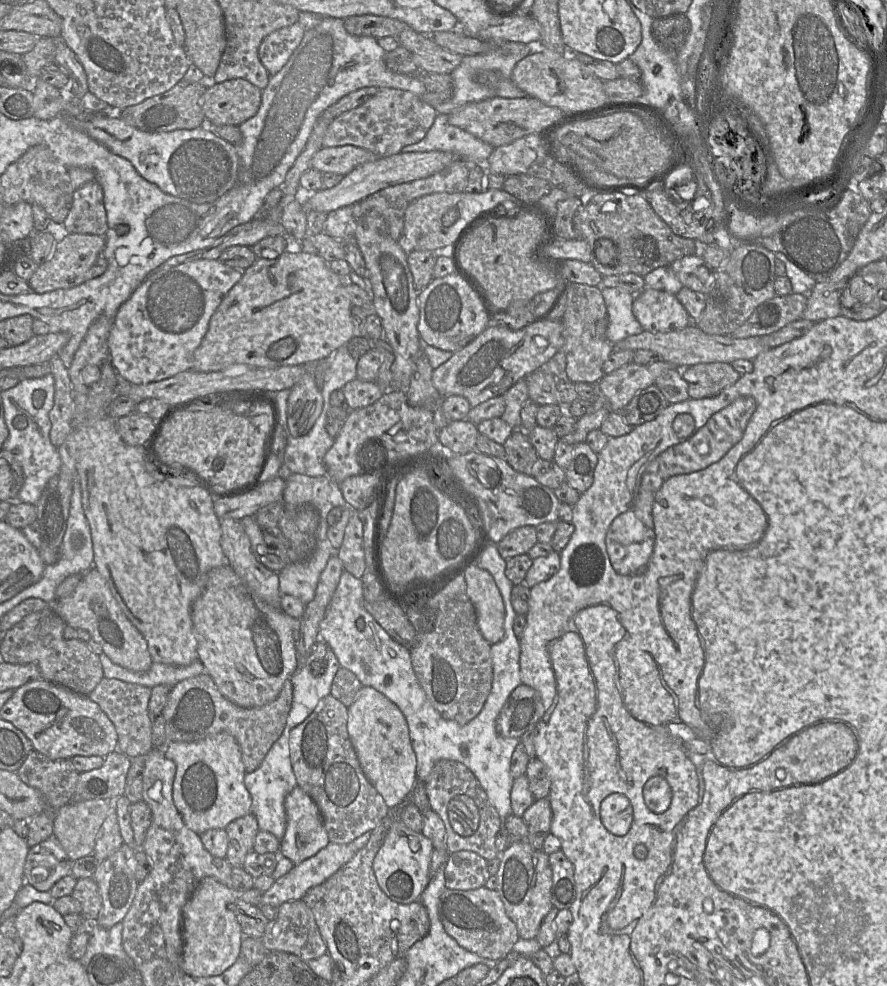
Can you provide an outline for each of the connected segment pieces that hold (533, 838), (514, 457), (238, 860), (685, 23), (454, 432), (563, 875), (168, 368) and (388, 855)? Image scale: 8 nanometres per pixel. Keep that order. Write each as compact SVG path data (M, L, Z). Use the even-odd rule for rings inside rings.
M548 797L535 799L522 818L528 826L526 840L536 850L542 850L545 838L551 833L552 810Z
M521 429L513 430L503 447L506 452L506 461L514 470L532 475L533 465L539 457L526 431Z
M250 812L230 822L225 828L228 836L226 859L232 868L243 867L246 855L254 851L255 837L260 830L255 816Z
M685 13L653 18L652 37L656 44L669 57L675 58L686 41L690 31L690 22Z
M467 419L451 421L438 434L440 444L447 449L447 454L463 455L475 451L477 438L479 436L477 425Z
M560 849L549 855L552 869L552 905L558 910L570 909L576 898L574 867Z
M195 259L186 261L170 268L156 269L150 273L147 278L137 287L133 294L118 309L110 332L108 345L111 362L120 376L134 384L146 384L160 381L177 373L192 368L194 351L201 344L209 327L210 319L219 307L227 293L241 280L245 270L239 270L223 264L219 259Z
M402 821L394 822L373 861L373 871L382 891L400 904L418 901L431 879L433 850L433 842L422 832L409 829Z

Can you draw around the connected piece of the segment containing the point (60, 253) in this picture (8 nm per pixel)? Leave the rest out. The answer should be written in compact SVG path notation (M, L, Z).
M67 234L58 241L51 257L39 265L28 281L31 290L36 293L46 293L56 289L69 289L89 280L88 272L102 255L106 240L104 236L91 234Z

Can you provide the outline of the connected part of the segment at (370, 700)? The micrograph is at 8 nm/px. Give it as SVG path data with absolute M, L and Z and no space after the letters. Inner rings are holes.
M363 686L348 708L347 729L362 771L386 805L394 808L408 802L418 779L416 754L407 721L398 706L376 689Z

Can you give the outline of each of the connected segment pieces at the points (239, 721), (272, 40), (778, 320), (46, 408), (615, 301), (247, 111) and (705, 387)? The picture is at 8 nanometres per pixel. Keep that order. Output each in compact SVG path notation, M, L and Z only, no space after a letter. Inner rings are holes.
M208 673L187 678L174 685L161 712L165 720L167 742L195 742L218 733L227 733L237 741L246 772L255 771L272 745L281 736L292 707L293 684L286 680L279 695L268 704L243 708L226 699Z
M297 22L264 38L259 47L259 58L271 76L278 73L288 62L305 32L302 25Z
M804 294L775 295L759 304L749 318L729 336L734 338L761 337L771 334L790 322L802 319L807 304Z
M52 373L41 378L27 378L5 391L1 396L4 406L5 422L9 435L3 449L14 454L21 464L24 483L18 493L17 500L36 505L48 481L57 475L61 467L58 448L50 440L50 412L54 405L55 379Z
M602 287L608 314L606 336L612 344L643 331L641 324L633 314L635 295L621 288Z
M236 78L215 83L214 79L206 79L205 91L201 105L206 117L206 126L236 125L239 126L257 114L261 101L262 90L249 81Z
M726 362L699 363L681 369L681 372L688 383L689 397L693 399L716 396L741 376L731 363Z

